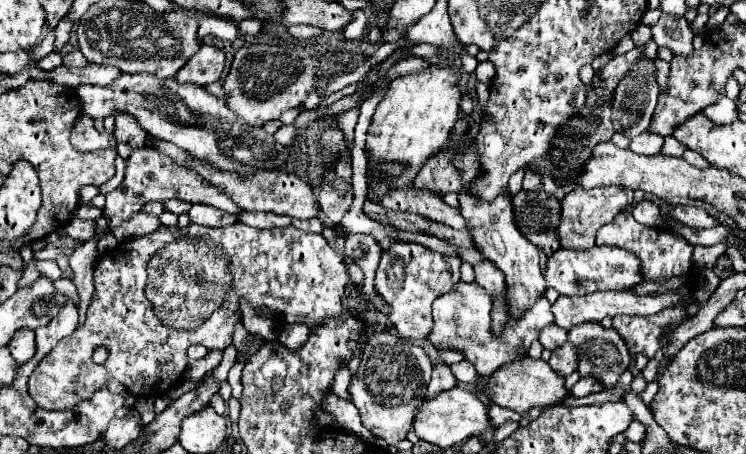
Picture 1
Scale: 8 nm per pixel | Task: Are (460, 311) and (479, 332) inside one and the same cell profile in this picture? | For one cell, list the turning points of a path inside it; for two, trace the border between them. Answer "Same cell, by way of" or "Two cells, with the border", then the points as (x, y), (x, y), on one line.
Same cell, by way of (472, 321)

